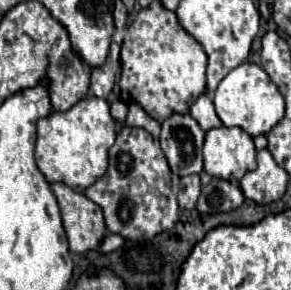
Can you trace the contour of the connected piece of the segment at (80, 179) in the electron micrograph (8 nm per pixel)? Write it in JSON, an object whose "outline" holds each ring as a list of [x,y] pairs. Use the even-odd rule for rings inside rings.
{"outline":[[[96,96],[82,98],[74,108],[68,112],[52,112],[48,118],[38,120],[38,142],[36,142],[36,166],[46,176],[50,184],[62,182],[70,186],[76,192],[84,192],[88,186],[92,186],[104,172],[108,170],[108,150],[112,148],[116,140],[116,120],[110,116],[108,102]]]}

